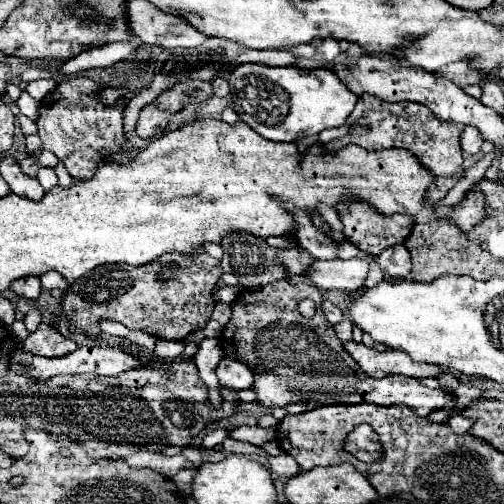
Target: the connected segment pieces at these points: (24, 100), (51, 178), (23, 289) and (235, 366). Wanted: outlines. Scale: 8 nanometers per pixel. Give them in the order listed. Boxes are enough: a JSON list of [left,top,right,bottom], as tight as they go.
[[17,91,39,121],[37,165,57,191],[11,277,41,299],[215,357,253,391]]

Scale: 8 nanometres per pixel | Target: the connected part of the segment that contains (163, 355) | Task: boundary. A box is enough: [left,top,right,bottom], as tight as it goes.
[157,339,185,361]

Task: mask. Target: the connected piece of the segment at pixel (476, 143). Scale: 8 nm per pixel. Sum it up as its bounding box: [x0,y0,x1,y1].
[461,127,485,155]

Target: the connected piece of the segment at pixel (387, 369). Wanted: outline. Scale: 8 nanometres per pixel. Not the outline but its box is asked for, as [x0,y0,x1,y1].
[345,341,441,379]

